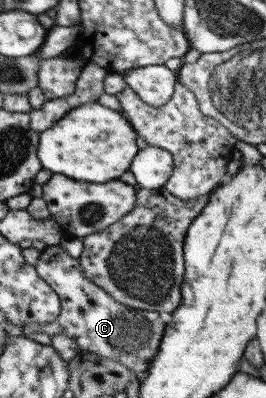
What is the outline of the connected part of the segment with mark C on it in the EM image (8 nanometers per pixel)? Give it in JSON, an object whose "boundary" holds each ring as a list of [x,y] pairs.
{"boundary":[[[60,244],[40,251],[35,267],[39,277],[59,295],[61,310],[53,322],[26,324],[23,327],[24,336],[29,338],[34,332],[44,332],[51,337],[64,334],[72,338],[81,351],[117,360],[132,371],[140,382],[145,380],[166,329],[166,323],[159,313],[117,302],[106,290],[87,279],[80,260],[71,257]]]}

